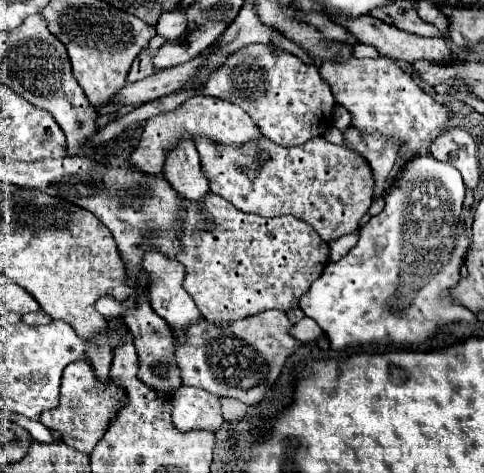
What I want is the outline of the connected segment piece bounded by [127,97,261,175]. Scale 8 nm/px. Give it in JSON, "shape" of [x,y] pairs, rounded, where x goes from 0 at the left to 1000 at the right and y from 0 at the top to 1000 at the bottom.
{"shape":[[[395,205],[374,226],[366,226],[362,235],[320,243],[304,256],[304,268],[295,273],[295,285],[287,294],[283,315],[262,336],[267,353],[275,362],[291,362],[291,366],[308,366],[308,370],[333,370],[345,319],[353,319],[353,311],[362,311],[362,298],[370,298],[370,290],[382,290],[382,285],[386,290],[428,285],[440,298],[461,302],[461,307],[502,307],[514,294],[539,290],[539,273],[523,260],[523,252],[498,226],[490,226],[481,218],[452,214],[444,205]]]}

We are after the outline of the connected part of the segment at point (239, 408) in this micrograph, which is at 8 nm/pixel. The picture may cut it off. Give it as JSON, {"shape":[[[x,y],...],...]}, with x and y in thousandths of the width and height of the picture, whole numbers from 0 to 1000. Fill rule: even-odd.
{"shape":[[[457,839],[457,869],[461,869],[461,882],[469,890],[490,894],[490,890],[498,890],[506,882],[506,873],[523,869],[523,860],[506,856],[506,852],[490,848],[490,844],[465,844],[465,839]]]}

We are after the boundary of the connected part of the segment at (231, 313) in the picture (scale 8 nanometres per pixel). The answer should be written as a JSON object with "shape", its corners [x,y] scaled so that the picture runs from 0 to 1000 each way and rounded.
{"shape":[[[378,425],[382,459],[370,497],[374,531],[370,552],[382,560],[382,611],[403,632],[415,666],[436,679],[490,679],[531,666],[552,653],[593,658],[622,624],[643,607],[643,598],[667,577],[680,548],[680,518],[663,510],[651,484],[605,459],[535,459],[535,455],[390,455],[390,425]]]}

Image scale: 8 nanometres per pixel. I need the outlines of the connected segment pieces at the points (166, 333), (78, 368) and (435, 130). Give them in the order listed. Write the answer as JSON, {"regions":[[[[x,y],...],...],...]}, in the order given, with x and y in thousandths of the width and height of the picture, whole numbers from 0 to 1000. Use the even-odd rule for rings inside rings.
{"regions":[[[[279,607],[275,628],[283,628],[283,653],[275,653],[275,662],[258,662],[258,687],[279,712],[279,734],[283,734],[287,767],[291,767],[287,801],[320,827],[362,831],[374,818],[374,801],[370,801],[370,776],[357,755],[357,712],[353,712],[349,687],[341,687],[341,679],[324,670],[324,662],[316,662],[308,645],[308,628],[295,611]]],[[[167,759],[134,776],[134,789],[126,801],[126,852],[118,865],[85,873],[81,890],[101,907],[122,911],[130,920],[130,932],[143,945],[155,945],[171,958],[188,958],[196,941],[209,932],[209,924],[217,920],[221,899],[242,882],[242,869],[254,856],[258,856],[258,831],[229,810],[213,814],[192,793],[188,772],[176,759]]],[[[717,125],[709,133],[663,133],[663,163],[684,180],[700,222],[725,235],[729,268],[746,281],[791,281],[829,298],[824,332],[833,340],[886,323],[890,302],[928,268],[932,239],[924,226],[899,218],[862,175],[816,137],[812,125]]]]}

